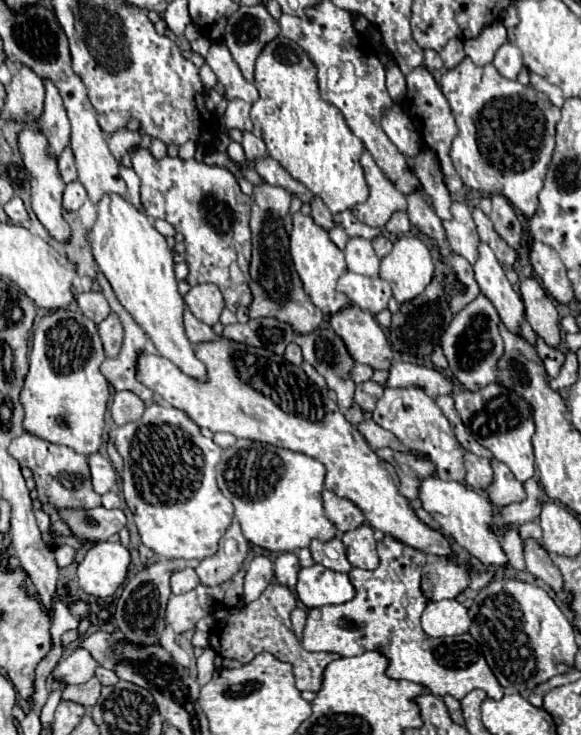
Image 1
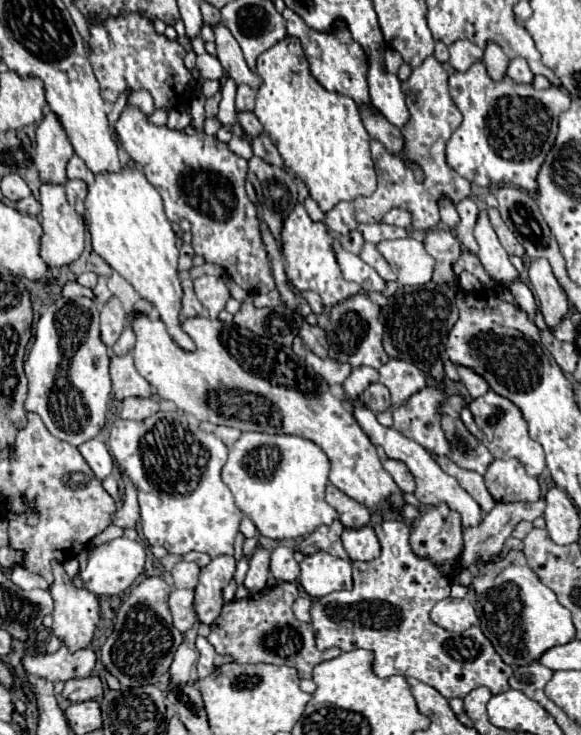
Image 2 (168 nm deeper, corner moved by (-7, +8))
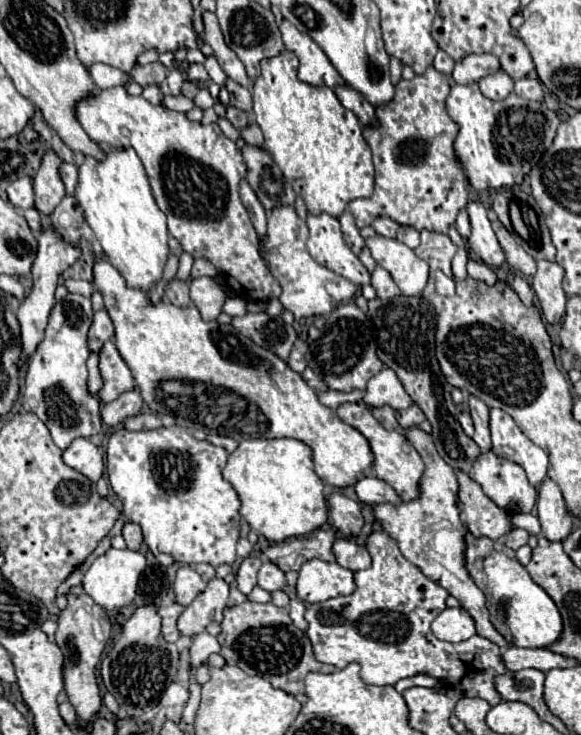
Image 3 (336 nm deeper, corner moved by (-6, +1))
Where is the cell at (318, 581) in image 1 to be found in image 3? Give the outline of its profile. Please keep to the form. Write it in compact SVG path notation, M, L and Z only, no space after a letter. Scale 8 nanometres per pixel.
M310 559L300 567L296 593L306 603L320 603L338 595L350 595L356 589L352 571L338 563Z

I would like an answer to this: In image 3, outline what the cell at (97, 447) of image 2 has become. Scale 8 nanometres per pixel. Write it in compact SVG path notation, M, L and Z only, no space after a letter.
M74 439L62 453L62 459L68 467L86 475L90 481L98 481L104 471L104 461L100 449L90 439Z

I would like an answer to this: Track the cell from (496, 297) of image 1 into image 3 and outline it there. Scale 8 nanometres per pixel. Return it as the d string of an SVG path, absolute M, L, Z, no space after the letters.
M468 201L468 215L472 225L472 235L468 237L468 245L478 259L482 259L488 267L500 267L506 257L504 251L492 231L492 225L486 217L486 209L480 201Z

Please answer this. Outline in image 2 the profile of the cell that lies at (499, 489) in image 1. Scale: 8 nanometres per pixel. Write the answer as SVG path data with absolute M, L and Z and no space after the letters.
M515 458L495 460L485 474L485 486L497 502L535 502L541 496L537 478L529 476Z

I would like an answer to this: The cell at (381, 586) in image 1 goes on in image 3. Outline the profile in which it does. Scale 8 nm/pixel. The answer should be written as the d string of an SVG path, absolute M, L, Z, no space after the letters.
M370 533L366 549L372 557L372 567L354 573L356 591L348 597L308 605L306 609L306 635L312 643L314 657L336 669L358 663L362 667L360 677L368 685L394 685L404 677L426 673L464 691L466 697L480 697L490 705L498 705L500 695L494 687L494 677L508 671L502 665L500 647L480 635L462 643L436 639L430 623L446 609L444 601L448 591L410 563L388 533Z

